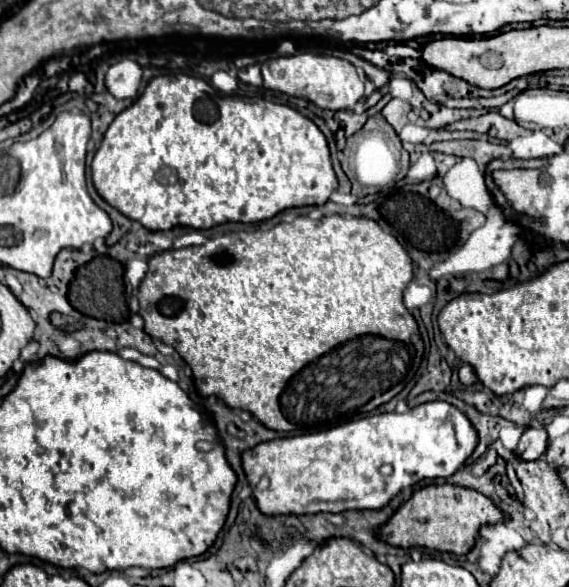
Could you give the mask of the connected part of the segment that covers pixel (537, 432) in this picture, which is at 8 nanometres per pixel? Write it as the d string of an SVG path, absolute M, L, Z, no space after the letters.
M527 427L515 449L515 457L523 461L535 461L547 451L547 431L545 427Z

